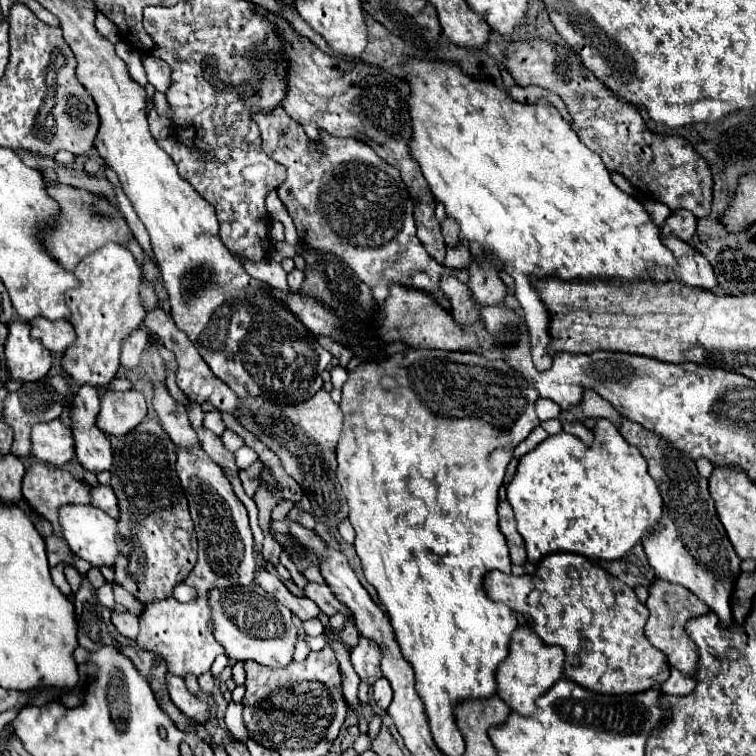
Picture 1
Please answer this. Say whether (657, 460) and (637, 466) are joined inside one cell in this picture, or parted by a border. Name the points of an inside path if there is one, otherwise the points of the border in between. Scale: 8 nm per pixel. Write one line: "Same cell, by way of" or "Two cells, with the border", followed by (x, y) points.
Two cells, with the border (619, 427), (622, 436), (631, 445), (638, 448), (642, 456), (647, 458), (648, 472), (656, 481), (662, 495), (663, 510), (661, 516)

